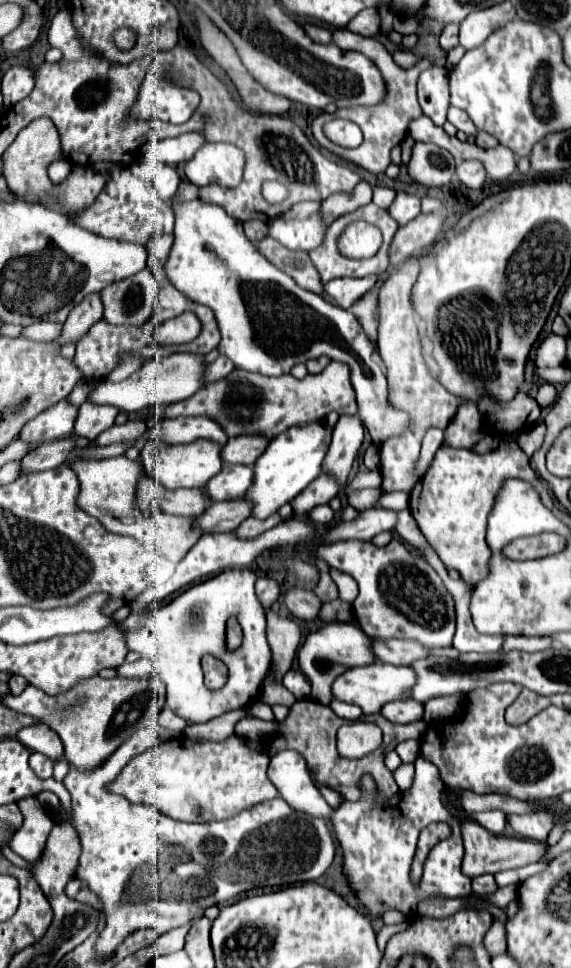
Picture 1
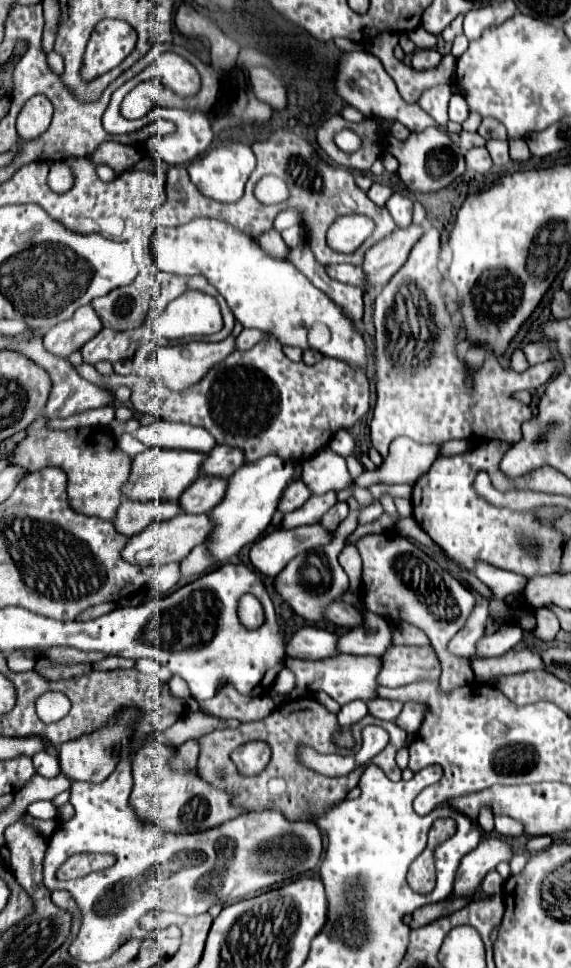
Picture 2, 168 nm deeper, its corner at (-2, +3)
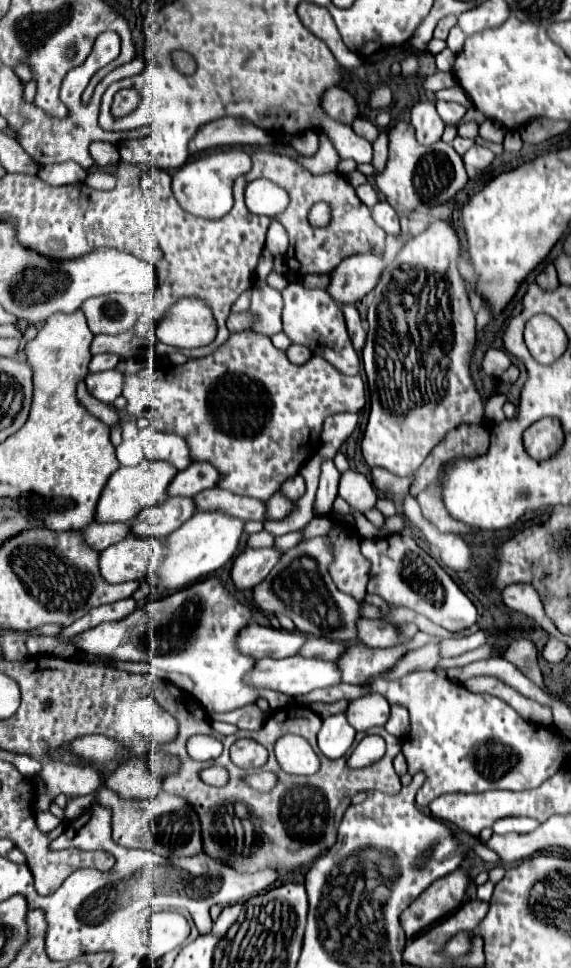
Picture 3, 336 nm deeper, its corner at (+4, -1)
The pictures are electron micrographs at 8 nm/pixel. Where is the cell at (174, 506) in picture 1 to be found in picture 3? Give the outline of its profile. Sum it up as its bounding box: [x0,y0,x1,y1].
[83,523,131,551]

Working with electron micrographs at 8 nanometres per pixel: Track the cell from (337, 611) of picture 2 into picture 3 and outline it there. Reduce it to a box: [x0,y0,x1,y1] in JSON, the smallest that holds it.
[357,619,405,647]

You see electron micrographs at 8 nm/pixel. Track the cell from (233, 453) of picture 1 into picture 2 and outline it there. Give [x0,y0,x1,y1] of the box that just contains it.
[201,445,243,475]

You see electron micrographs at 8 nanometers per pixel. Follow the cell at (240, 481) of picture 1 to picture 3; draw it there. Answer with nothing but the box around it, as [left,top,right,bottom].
[131,497,197,537]

